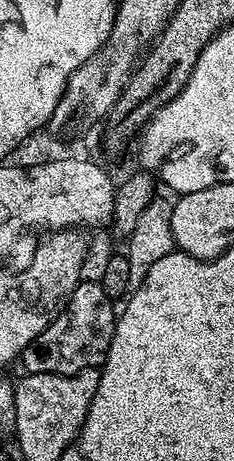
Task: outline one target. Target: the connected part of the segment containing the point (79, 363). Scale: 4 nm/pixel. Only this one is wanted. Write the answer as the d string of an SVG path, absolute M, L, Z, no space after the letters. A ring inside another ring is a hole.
M83 279L76 286L76 290L70 295L70 300L66 308L53 322L49 324L38 337L24 351L20 357L20 364L26 367L27 373L36 374L60 374L61 376L71 376L80 370L98 368L106 363L106 355L112 346L112 334L116 323L116 304L108 294L104 294L101 283L97 279Z

